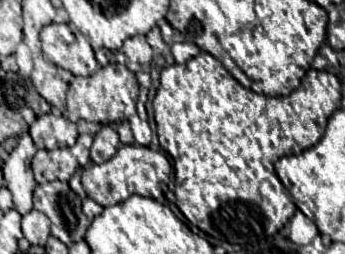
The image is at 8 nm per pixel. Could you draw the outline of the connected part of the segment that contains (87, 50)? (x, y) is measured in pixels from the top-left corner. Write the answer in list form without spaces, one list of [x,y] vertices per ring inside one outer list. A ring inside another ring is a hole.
[[[48,24],[40,30],[42,54],[52,64],[70,70],[74,76],[90,76],[96,72],[94,50],[88,38],[74,24]]]

